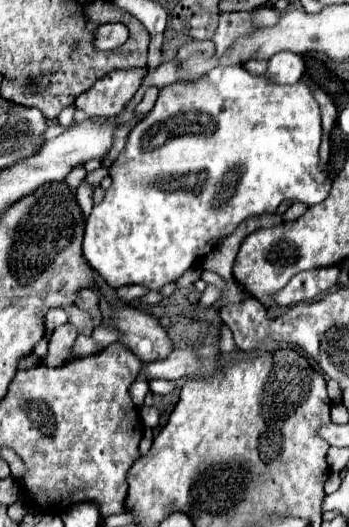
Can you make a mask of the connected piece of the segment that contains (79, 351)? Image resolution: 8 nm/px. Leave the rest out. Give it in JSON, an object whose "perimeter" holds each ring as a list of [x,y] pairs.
{"perimeter":[[[77,337],[75,341],[75,357],[85,357],[99,353],[99,345],[91,337]]]}

